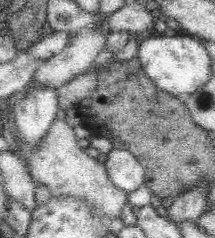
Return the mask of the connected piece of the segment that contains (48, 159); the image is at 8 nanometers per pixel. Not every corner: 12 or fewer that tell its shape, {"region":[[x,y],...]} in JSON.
{"region":[[56,120],[38,150],[18,148],[33,182],[120,219],[127,193]]}

